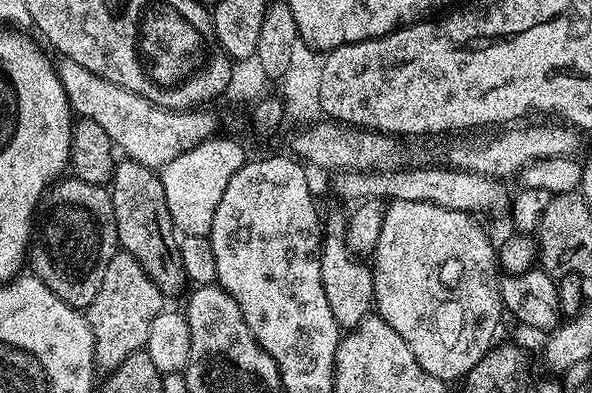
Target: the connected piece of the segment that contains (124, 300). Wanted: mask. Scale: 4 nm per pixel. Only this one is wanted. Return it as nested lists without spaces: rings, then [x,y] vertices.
[[[118,250],[111,262],[107,262],[99,294],[95,294],[95,302],[91,302],[87,309],[87,319],[93,331],[96,367],[115,369],[123,358],[142,351],[147,334],[151,334],[151,322],[155,322],[157,315],[166,307],[165,300],[159,286],[155,286],[136,258],[127,251]]]

